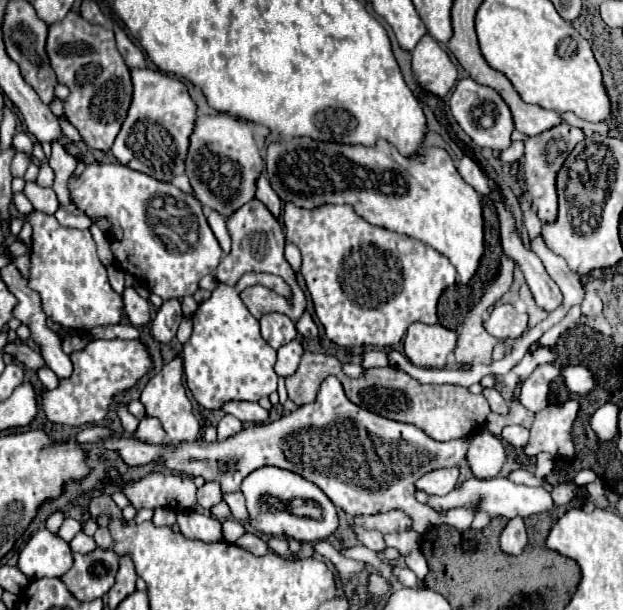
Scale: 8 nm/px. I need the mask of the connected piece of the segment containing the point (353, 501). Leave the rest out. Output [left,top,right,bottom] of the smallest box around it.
[105,377,473,535]

